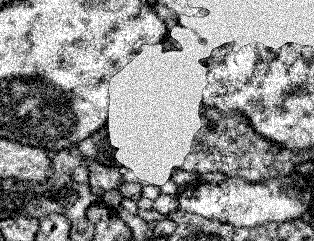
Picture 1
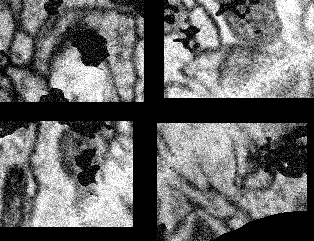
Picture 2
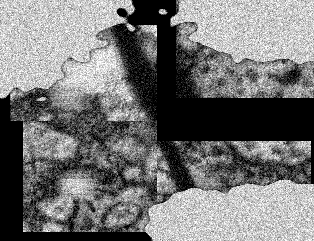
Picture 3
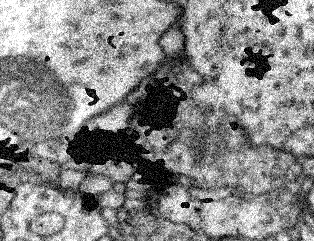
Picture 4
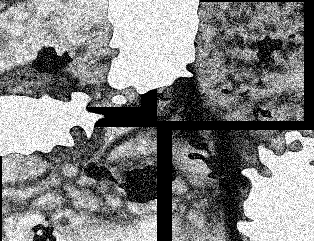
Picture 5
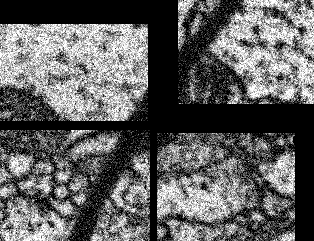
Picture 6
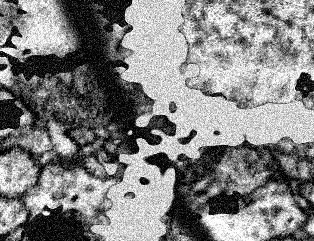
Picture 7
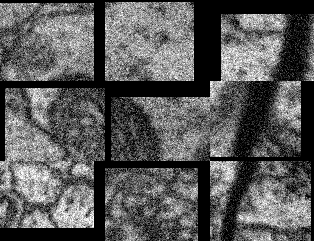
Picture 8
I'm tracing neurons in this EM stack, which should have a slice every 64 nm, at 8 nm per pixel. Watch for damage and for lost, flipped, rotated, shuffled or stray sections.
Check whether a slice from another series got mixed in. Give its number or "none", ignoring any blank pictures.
2

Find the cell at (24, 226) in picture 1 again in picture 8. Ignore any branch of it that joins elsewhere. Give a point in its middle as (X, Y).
(37, 184)

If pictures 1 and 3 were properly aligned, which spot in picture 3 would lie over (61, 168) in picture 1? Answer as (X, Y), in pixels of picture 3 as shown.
(96, 152)

